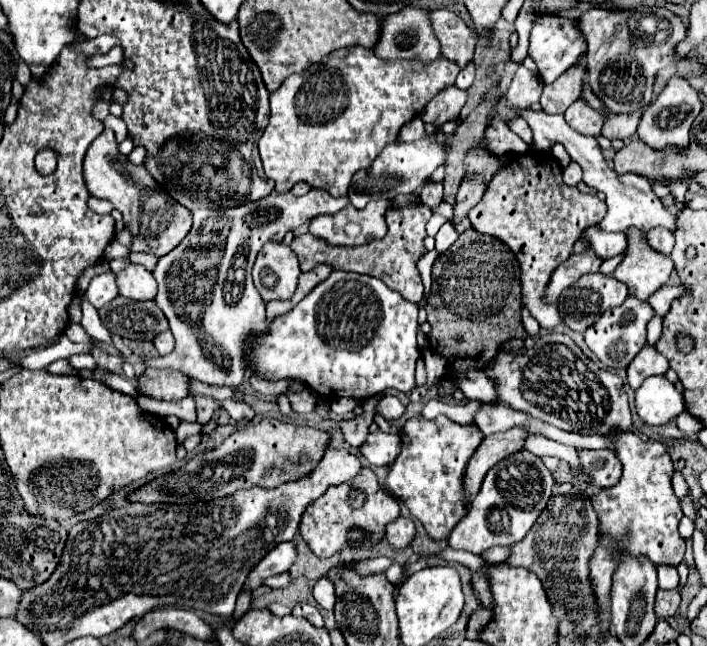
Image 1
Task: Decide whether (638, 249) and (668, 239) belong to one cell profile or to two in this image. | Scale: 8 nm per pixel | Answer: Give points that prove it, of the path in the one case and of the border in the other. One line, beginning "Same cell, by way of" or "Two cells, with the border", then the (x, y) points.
Two cells, with the border (644, 234), (647, 243), (651, 246), (651, 249), (654, 249), (655, 251), (657, 251), (657, 253), (662, 253), (666, 256), (671, 256)

